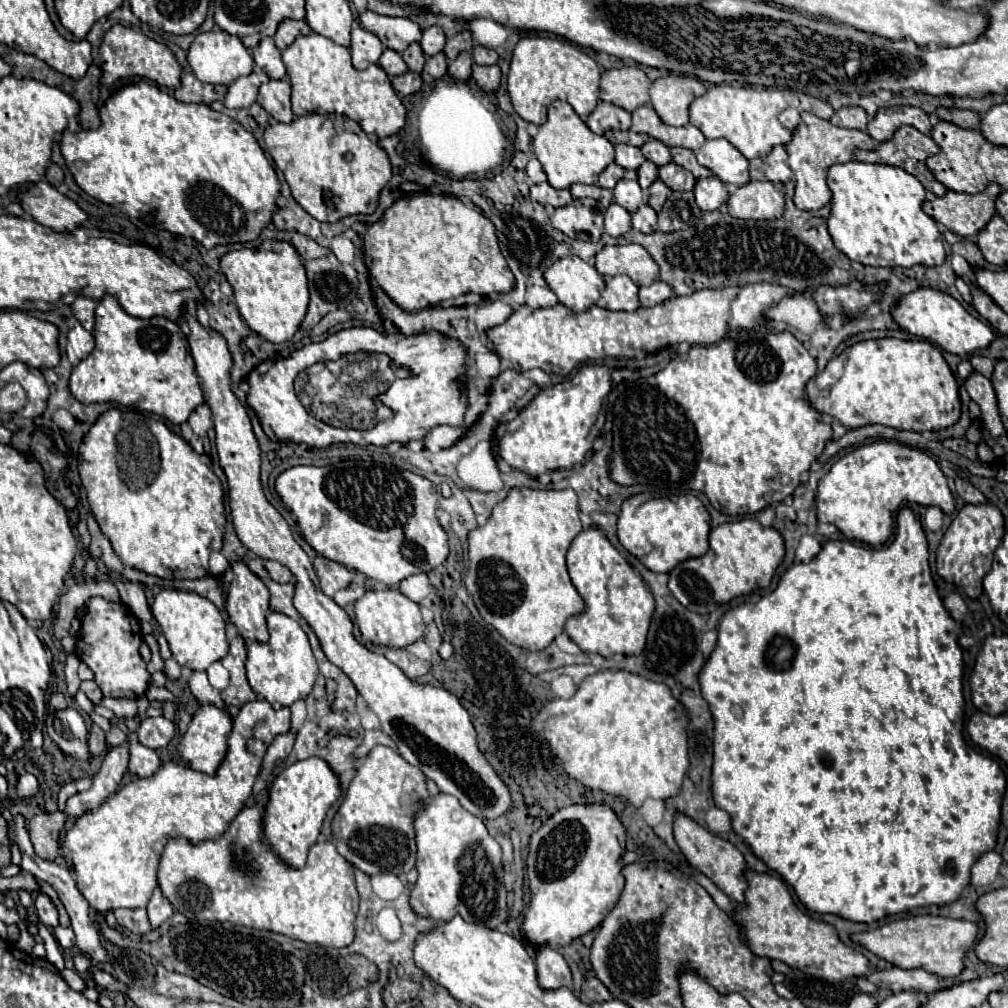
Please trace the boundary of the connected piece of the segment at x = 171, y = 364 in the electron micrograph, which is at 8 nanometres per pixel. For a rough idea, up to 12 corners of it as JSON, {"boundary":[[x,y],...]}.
{"boundary":[[107,294],[79,402],[183,424],[205,402],[181,328]]}

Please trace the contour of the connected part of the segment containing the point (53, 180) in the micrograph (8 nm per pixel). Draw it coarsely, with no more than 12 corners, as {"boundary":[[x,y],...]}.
{"boundary":[[49,164],[47,182],[59,186],[63,182],[63,170],[57,164]]}

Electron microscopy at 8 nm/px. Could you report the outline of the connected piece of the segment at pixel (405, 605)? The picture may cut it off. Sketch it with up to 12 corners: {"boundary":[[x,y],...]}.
{"boundary":[[399,590],[355,602],[367,642],[405,648],[425,636],[419,604]]}

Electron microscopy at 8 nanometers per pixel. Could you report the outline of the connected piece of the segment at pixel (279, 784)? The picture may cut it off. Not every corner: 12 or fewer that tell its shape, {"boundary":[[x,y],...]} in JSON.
{"boundary":[[323,758],[283,768],[265,806],[265,838],[301,868],[339,778]]}

